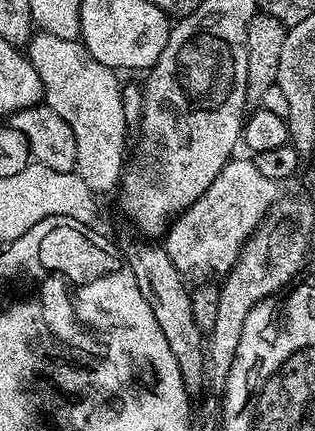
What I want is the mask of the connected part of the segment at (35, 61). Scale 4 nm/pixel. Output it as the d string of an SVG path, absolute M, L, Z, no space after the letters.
M41 31L34 34L27 44L27 58L29 63L39 75L41 82L41 94L44 106L50 107L67 125L71 127L71 133L75 135L75 168L76 175L83 179L88 189L94 193L109 191L118 186L122 174L127 166L125 159L125 126L127 120L123 109L123 97L121 89L122 80L117 80L118 72L100 61L95 61L88 52L85 44L77 39L64 39L55 37L51 33Z

